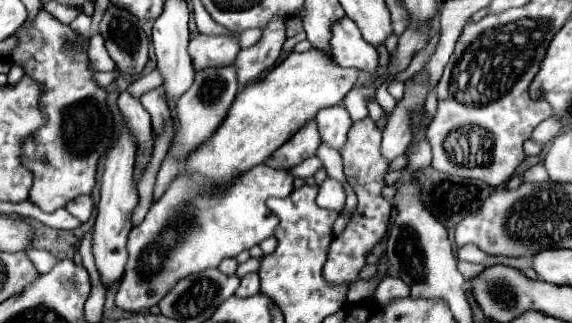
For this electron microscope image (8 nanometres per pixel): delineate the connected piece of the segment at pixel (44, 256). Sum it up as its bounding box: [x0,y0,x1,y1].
[26,248,58,274]

